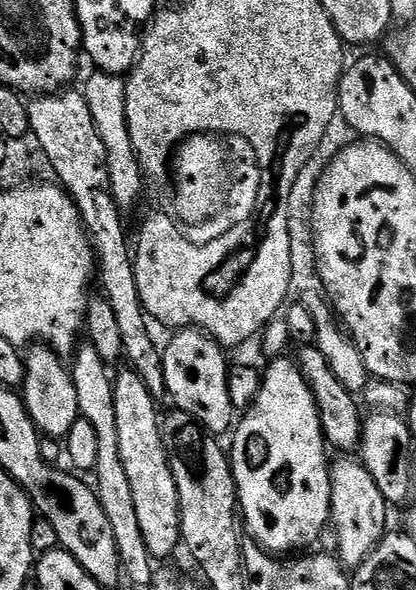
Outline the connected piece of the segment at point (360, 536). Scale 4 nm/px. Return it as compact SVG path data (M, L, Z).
M339 456L330 463L331 472L331 517L333 530L339 537L337 557L344 567L357 568L377 548L383 535L388 533L387 510L389 504L381 496L373 476L369 476L366 466L355 456Z

